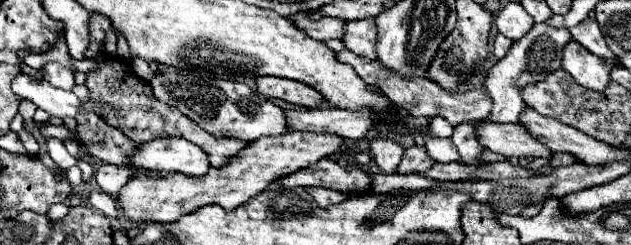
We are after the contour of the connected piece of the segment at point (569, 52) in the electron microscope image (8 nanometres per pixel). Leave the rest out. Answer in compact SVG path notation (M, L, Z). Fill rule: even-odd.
M575 41L567 43L563 49L563 69L571 73L579 85L591 87L595 91L603 91L611 79L611 63L599 59L597 55L591 55L583 45Z

